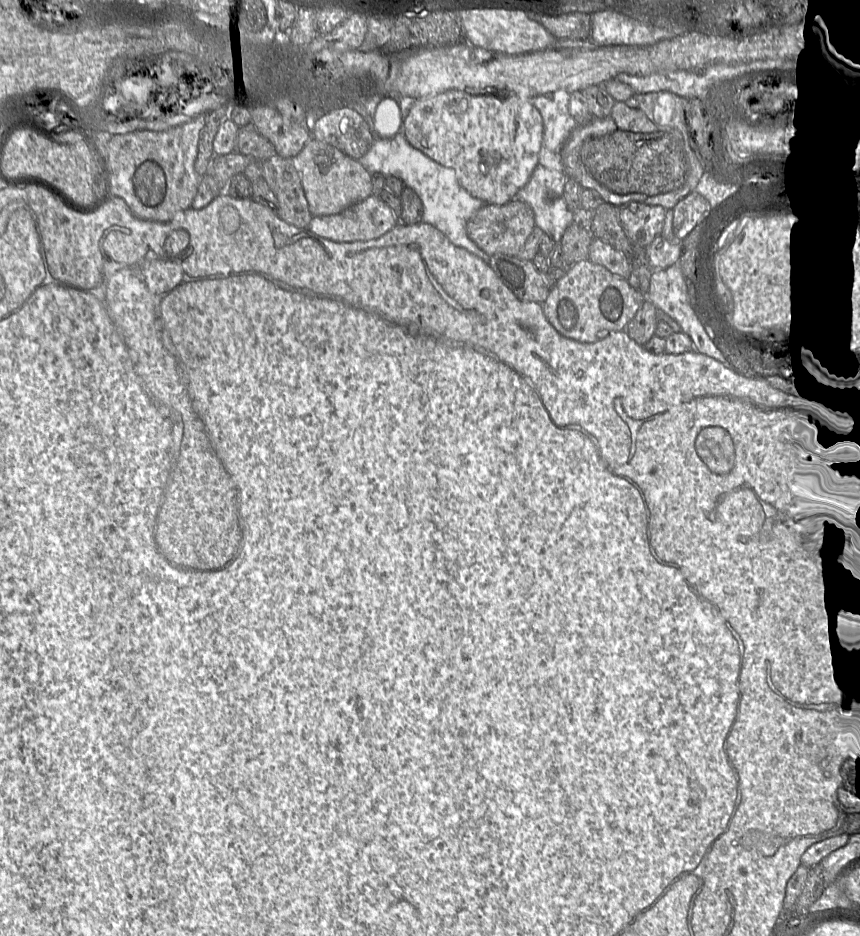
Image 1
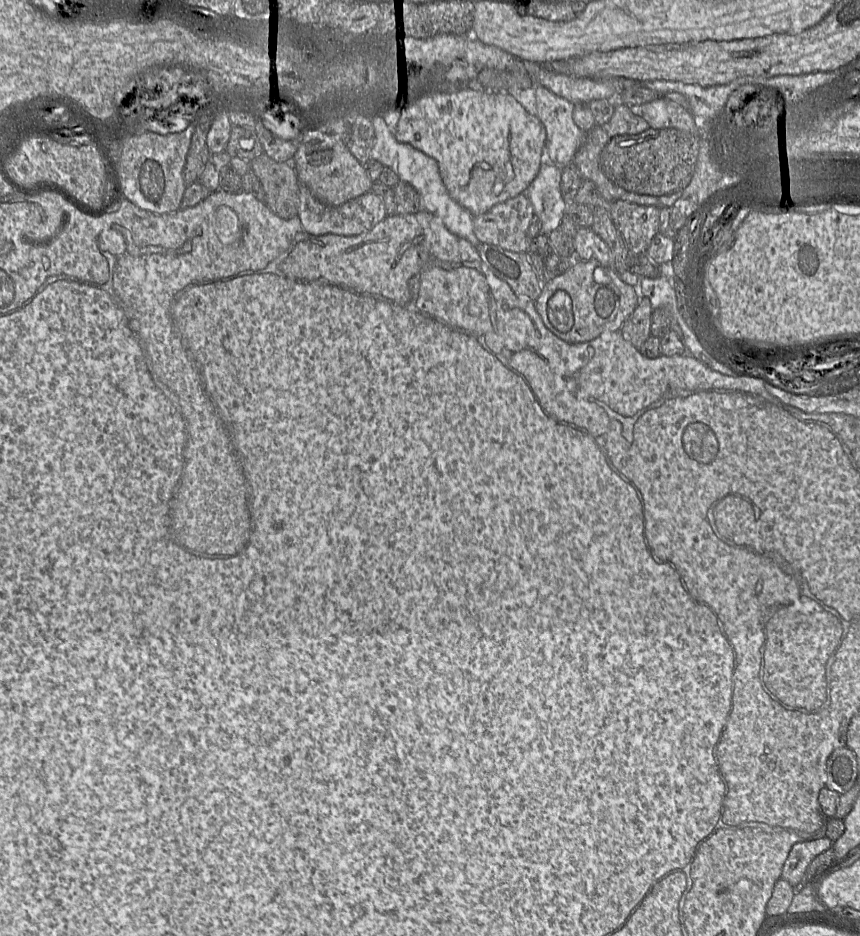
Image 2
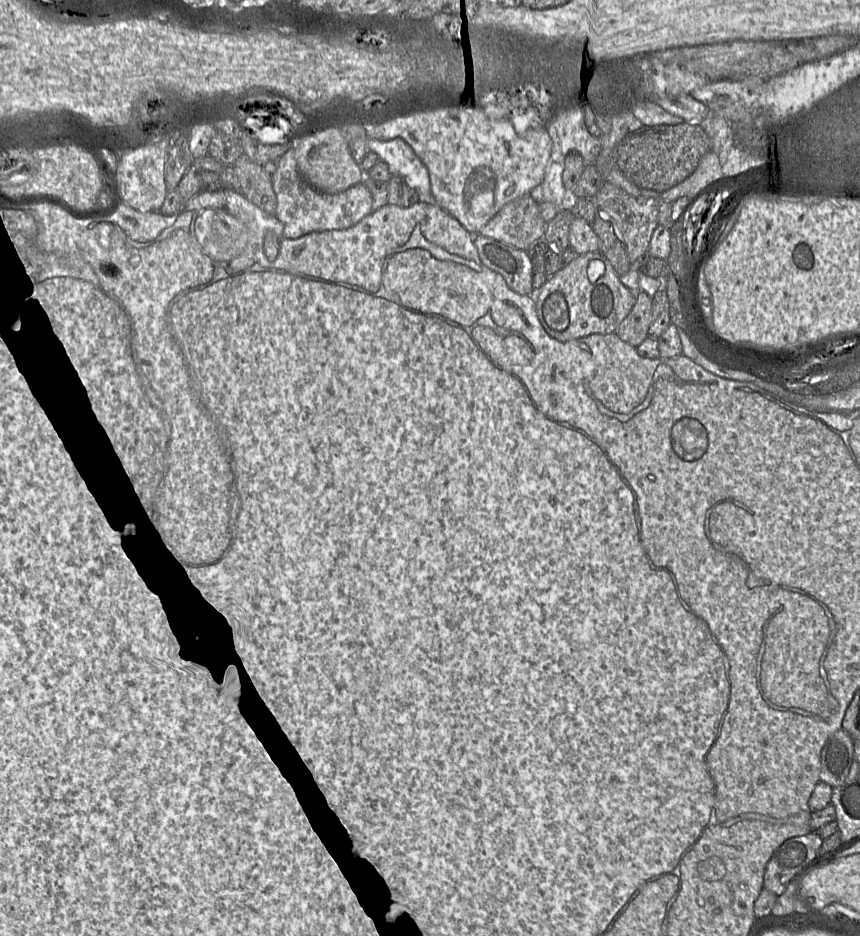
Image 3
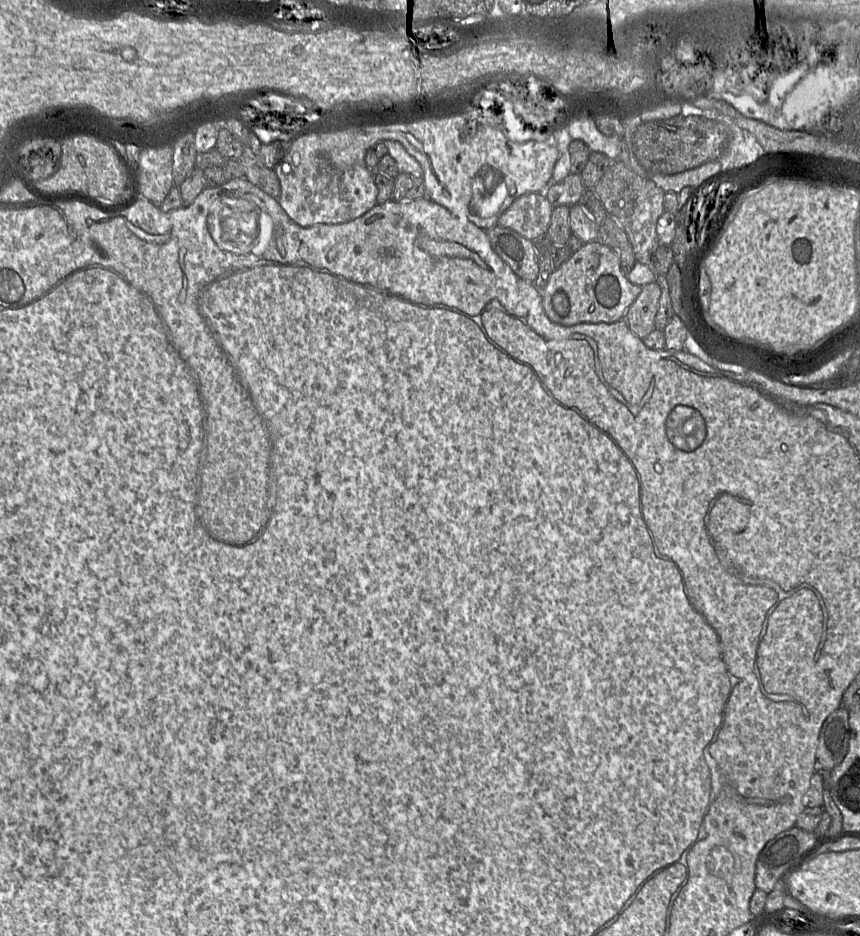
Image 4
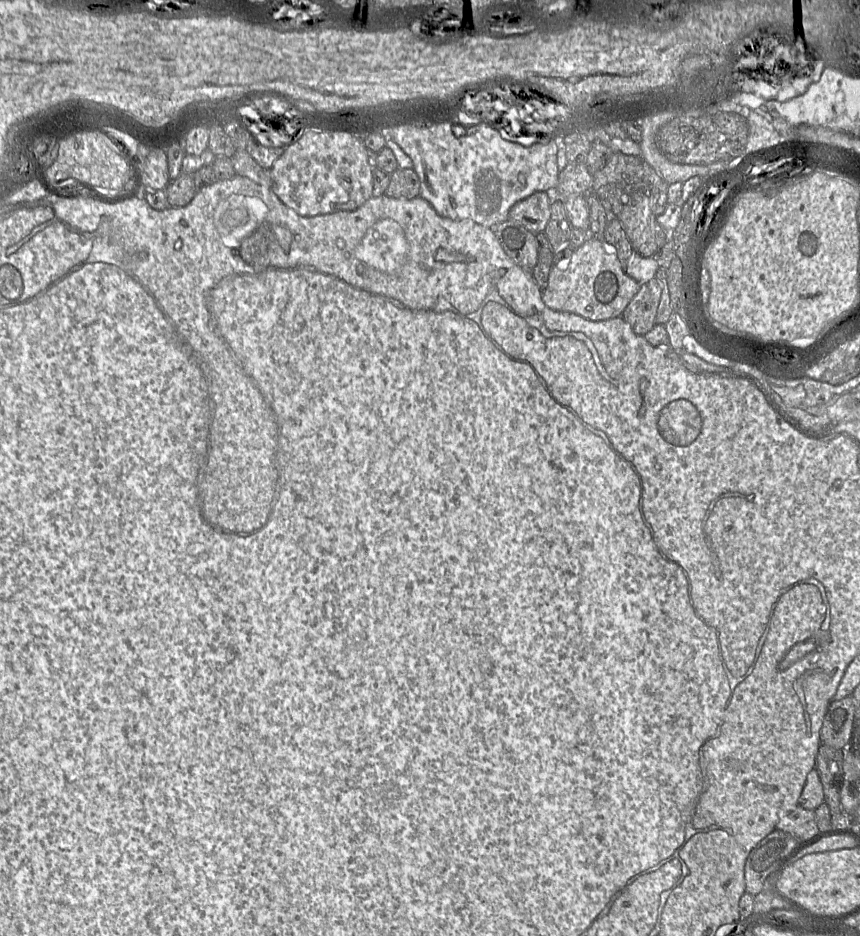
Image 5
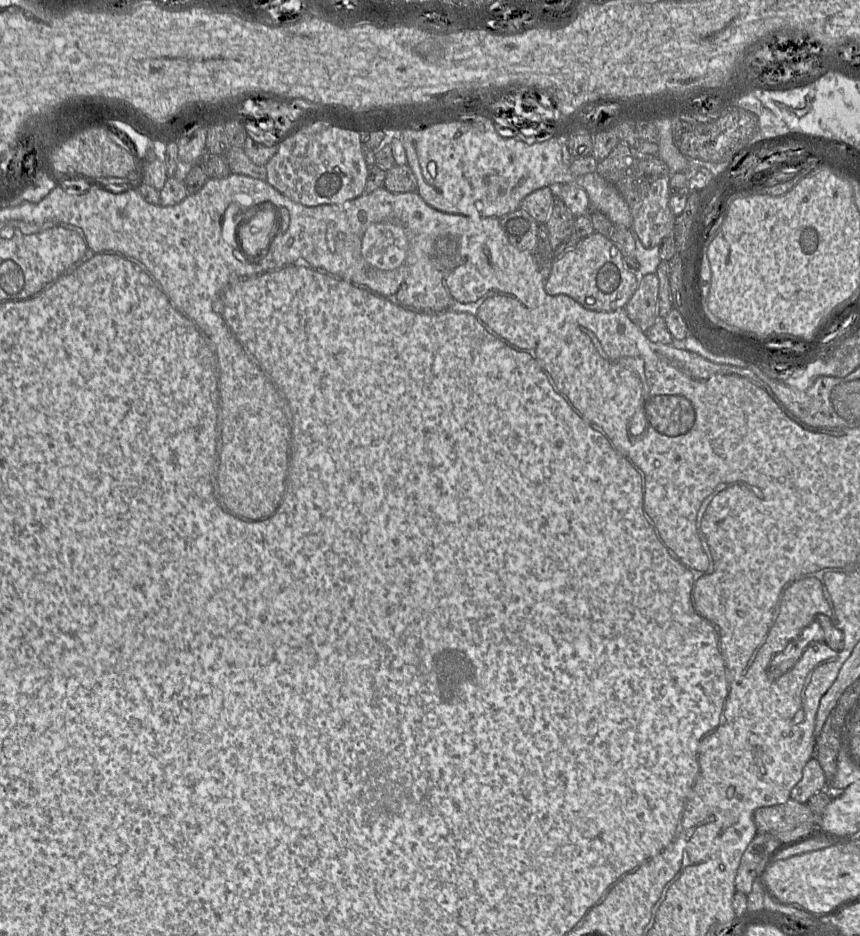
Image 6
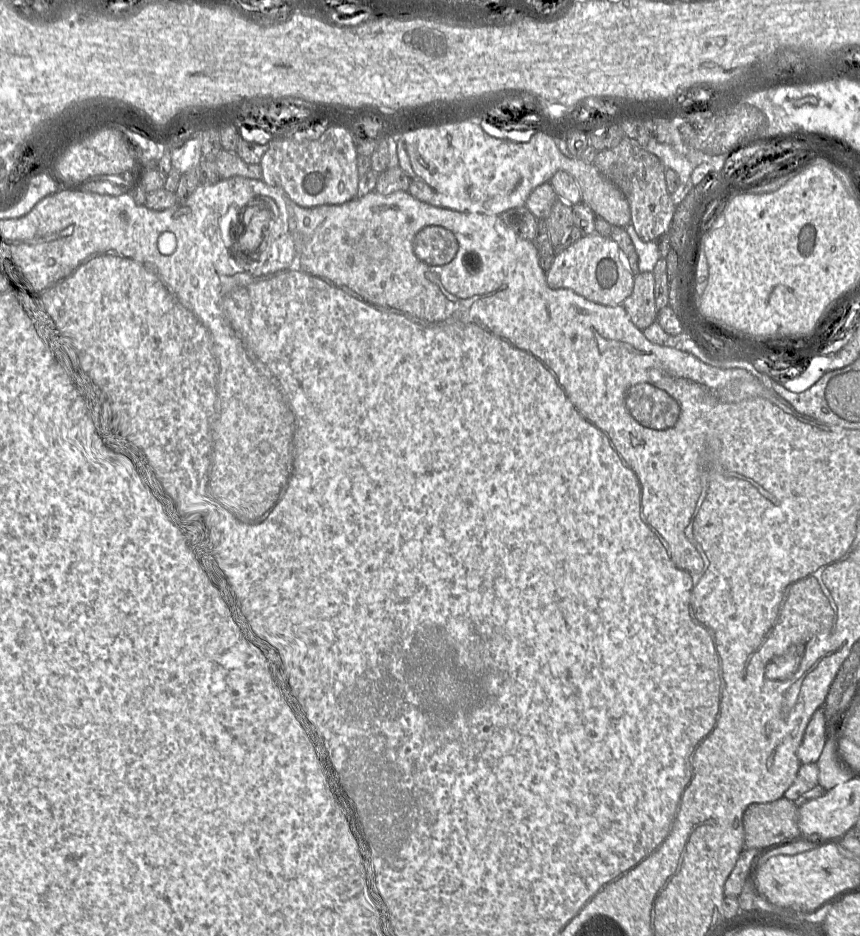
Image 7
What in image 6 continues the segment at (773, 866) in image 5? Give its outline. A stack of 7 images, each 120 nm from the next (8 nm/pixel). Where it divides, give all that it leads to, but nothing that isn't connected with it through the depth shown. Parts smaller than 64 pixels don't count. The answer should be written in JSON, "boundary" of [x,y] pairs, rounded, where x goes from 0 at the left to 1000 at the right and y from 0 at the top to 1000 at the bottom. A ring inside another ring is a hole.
{"boundary":[[[880,890],[865,909],[857,934],[855,937],[856,952],[870,956],[874,951],[877,940],[885,936],[893,923],[901,919],[902,912],[909,905],[912,899],[906,899],[902,894],[892,890]]]}

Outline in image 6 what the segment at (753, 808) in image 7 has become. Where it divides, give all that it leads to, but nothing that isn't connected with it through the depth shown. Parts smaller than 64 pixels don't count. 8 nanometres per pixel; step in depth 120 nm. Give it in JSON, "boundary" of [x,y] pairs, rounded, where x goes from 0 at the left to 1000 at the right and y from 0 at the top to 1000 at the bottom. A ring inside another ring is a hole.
{"boundary":[[[920,853],[906,860],[886,862],[877,868],[881,890],[892,890],[908,899],[920,899],[944,889],[951,878],[938,859]]]}

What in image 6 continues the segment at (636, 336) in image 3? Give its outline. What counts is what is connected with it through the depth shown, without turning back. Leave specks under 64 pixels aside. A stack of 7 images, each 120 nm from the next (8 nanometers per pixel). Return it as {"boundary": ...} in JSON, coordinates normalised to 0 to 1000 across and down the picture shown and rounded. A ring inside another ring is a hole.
{"boundary":[[[762,292],[744,296],[743,304],[726,330],[730,339],[748,355],[765,341],[766,298]]]}

